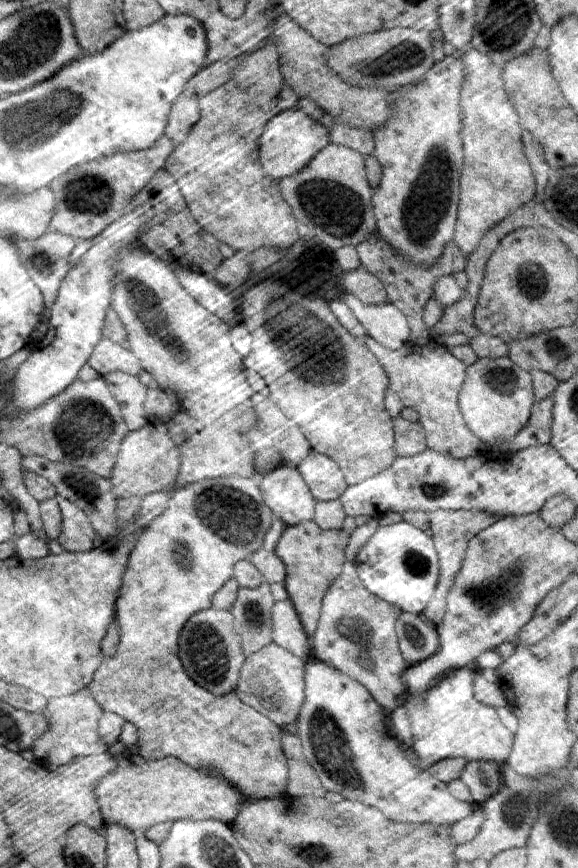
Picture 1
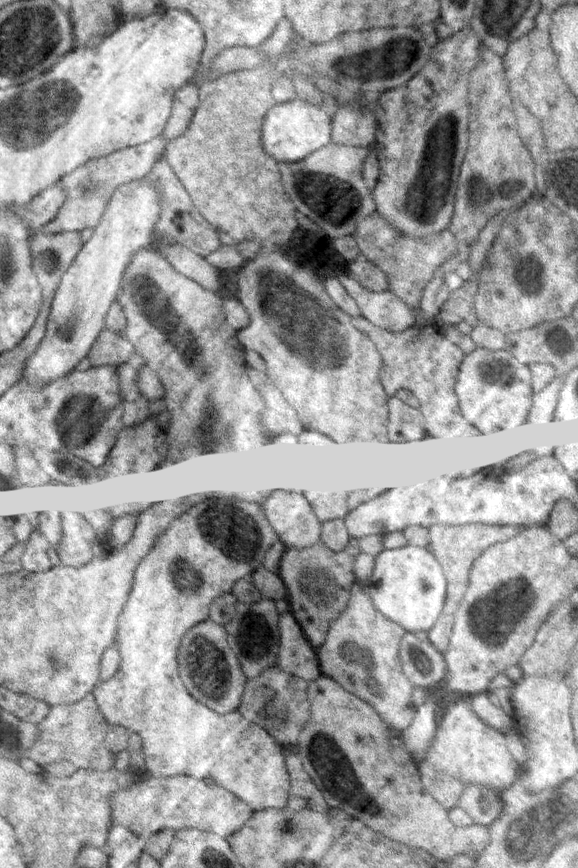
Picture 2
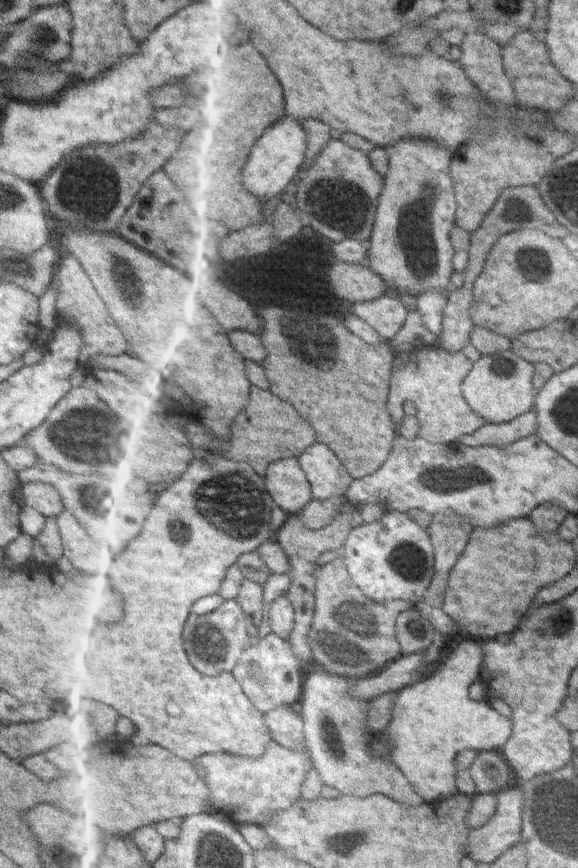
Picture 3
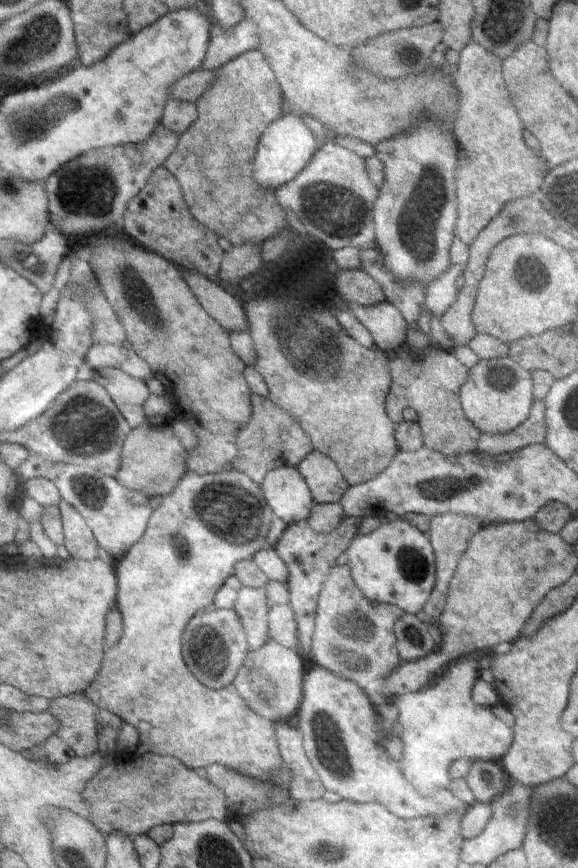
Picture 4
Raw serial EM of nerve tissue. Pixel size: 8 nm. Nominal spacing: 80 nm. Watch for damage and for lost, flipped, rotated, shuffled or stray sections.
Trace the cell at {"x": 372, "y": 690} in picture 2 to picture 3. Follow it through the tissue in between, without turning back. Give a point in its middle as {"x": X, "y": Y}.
{"x": 351, "y": 636}

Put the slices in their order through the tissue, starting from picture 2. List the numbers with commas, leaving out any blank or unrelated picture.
2, 1, 4, 3

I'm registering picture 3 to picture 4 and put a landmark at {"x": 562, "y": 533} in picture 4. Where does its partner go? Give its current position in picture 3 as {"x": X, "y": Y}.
{"x": 563, "y": 526}

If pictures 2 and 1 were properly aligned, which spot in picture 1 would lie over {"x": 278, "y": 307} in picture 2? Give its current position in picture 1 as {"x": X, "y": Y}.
{"x": 281, "y": 327}

